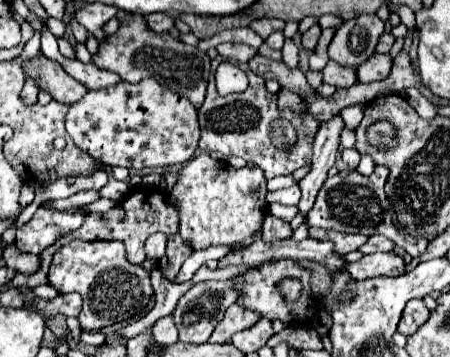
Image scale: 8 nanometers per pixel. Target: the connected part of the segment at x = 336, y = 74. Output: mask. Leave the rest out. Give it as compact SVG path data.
M329 61L329 63L325 65L325 69L321 71L321 75L323 75L323 83L335 85L337 89L349 87L349 85L357 83L357 79L355 79L355 69L353 69L353 67L341 67L341 65L337 65L335 61Z

